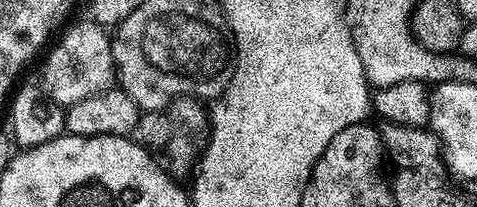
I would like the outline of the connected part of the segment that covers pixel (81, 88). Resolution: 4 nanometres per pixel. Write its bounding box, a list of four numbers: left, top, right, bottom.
[40,20,116,108]

